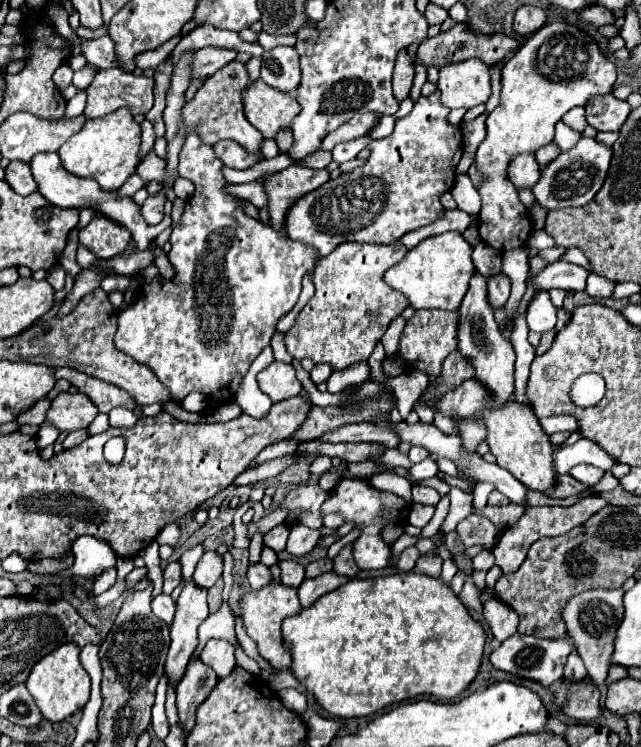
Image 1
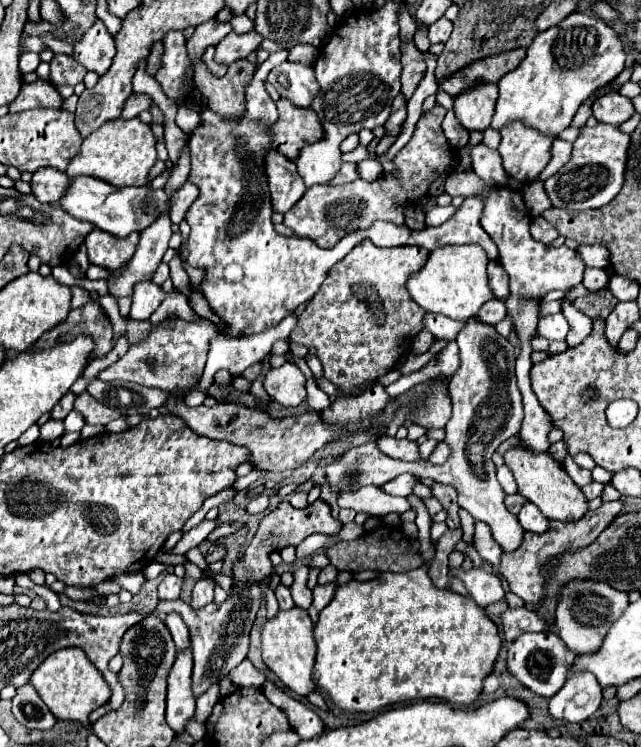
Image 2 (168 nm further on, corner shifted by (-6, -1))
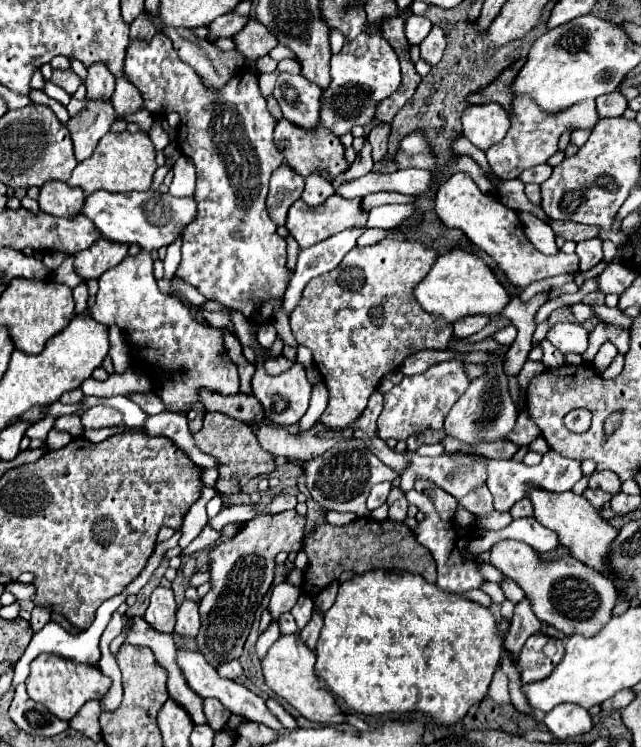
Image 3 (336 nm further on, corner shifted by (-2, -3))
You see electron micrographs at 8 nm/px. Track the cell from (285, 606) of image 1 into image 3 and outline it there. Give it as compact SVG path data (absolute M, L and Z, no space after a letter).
M296 634L296 636L280 636L274 642L266 658L262 660L262 670L264 670L268 688L276 692L280 698L284 698L304 718L312 722L322 722L322 724L344 724L346 714L336 704L332 692L324 690L324 686L320 684L318 676L314 674L314 664L316 664L316 654L308 652L308 648L300 644L300 636Z

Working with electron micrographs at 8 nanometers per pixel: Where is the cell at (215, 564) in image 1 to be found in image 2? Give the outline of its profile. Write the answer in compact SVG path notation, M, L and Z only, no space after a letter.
M200 578L192 592L192 608L202 608L210 604L214 598L214 580L212 578Z

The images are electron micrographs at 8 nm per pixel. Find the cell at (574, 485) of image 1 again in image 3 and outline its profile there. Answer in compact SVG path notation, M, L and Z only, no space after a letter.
M588 488L588 490L584 492L584 496L586 496L586 500L588 500L594 508L602 508L604 504L608 504L608 502L612 500L612 494L610 494L610 492L592 490L592 488Z

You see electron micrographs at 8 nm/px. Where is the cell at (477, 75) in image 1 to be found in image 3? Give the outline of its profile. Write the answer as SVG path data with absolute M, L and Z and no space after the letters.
M498 104L484 106L468 106L462 116L462 132L464 136L478 146L480 150L488 150L492 144L500 142L510 128L510 118Z

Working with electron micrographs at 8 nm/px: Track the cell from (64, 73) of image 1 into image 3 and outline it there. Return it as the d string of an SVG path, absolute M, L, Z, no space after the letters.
M54 70L50 82L56 84L56 86L60 86L62 90L66 90L70 96L72 96L72 94L76 92L76 88L80 86L80 78L78 78L72 70L66 70L66 72L62 72L62 70Z

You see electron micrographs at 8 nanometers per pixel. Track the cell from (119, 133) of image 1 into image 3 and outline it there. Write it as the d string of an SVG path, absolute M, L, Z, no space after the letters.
M108 132L100 144L96 146L96 152L80 162L68 184L70 186L78 186L84 190L86 196L90 196L96 190L106 190L106 192L132 192L132 190L140 190L146 192L152 186L152 178L156 172L156 154L154 154L154 144L148 138L146 132L120 132L120 134L112 134Z

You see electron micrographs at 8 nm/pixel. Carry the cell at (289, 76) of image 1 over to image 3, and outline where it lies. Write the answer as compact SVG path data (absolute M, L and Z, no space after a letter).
M276 74L274 98L280 104L282 116L298 128L314 130L320 124L322 90L302 74Z

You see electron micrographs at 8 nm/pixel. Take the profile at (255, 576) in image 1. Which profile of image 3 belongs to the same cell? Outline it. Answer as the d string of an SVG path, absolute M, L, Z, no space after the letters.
M284 612L278 620L278 626L280 626L280 634L296 634L298 632L298 626L294 622L294 616L290 612Z

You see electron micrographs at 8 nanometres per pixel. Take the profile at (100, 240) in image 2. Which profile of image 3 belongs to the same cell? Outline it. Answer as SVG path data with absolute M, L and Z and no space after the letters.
M100 238L92 248L74 254L74 270L84 280L98 280L102 272L118 266L128 254L128 244L116 244Z

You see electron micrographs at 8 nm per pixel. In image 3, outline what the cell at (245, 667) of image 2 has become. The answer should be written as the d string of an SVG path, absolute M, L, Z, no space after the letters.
M238 660L224 662L224 664L220 664L216 670L218 670L218 674L220 674L220 676L224 676L224 678L236 678L236 676L240 676L240 674L242 674L242 666L240 666L240 662L238 662Z

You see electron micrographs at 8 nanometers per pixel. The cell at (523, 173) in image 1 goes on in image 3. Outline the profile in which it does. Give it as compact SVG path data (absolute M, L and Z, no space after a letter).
M516 96L512 106L514 106L514 114L510 116L512 126L510 126L506 138L502 138L494 146L490 146L486 152L492 172L504 180L516 178L526 168L544 164L558 150L558 140L566 130L580 130L580 128L592 130L596 126L596 122L600 120L594 100L584 100L566 110L560 110L560 112L546 112L528 96Z

